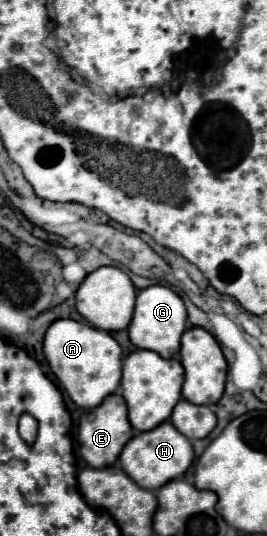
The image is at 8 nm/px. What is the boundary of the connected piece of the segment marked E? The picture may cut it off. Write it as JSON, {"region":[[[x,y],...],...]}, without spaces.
{"region":[[[110,394],[100,406],[94,410],[88,410],[80,418],[78,426],[78,442],[80,442],[80,454],[82,458],[94,466],[94,468],[106,468],[112,466],[126,442],[134,436],[134,430],[128,422],[128,410],[126,410],[126,400],[120,394]]]}

